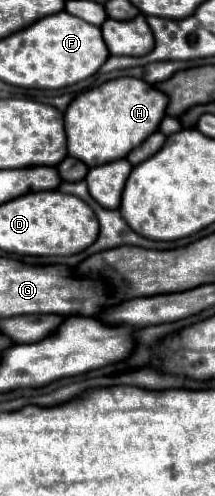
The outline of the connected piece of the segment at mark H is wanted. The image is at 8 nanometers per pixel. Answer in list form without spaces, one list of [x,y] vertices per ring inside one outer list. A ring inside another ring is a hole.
[[[116,78],[110,80],[98,88],[92,88],[78,98],[74,98],[64,114],[64,126],[66,126],[66,138],[68,138],[68,154],[76,160],[82,160],[88,168],[94,168],[98,164],[108,164],[114,160],[122,160],[132,152],[142,140],[146,140],[150,134],[154,134],[164,118],[168,98],[160,90],[148,86],[140,78]]]

